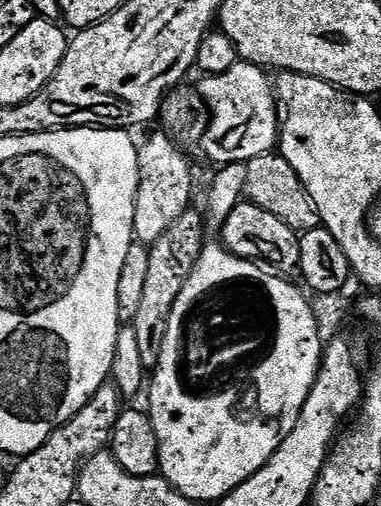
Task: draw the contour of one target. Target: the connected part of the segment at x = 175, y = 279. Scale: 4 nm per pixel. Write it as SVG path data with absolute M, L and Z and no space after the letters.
M189 208L178 216L178 220L157 242L151 243L148 255L150 268L146 275L142 301L138 307L138 316L134 316L131 325L138 334L139 355L146 368L154 368L162 356L162 344L166 340L166 328L170 328L170 312L178 300L178 292L186 284L202 248L206 244L204 238L206 218L196 208Z

